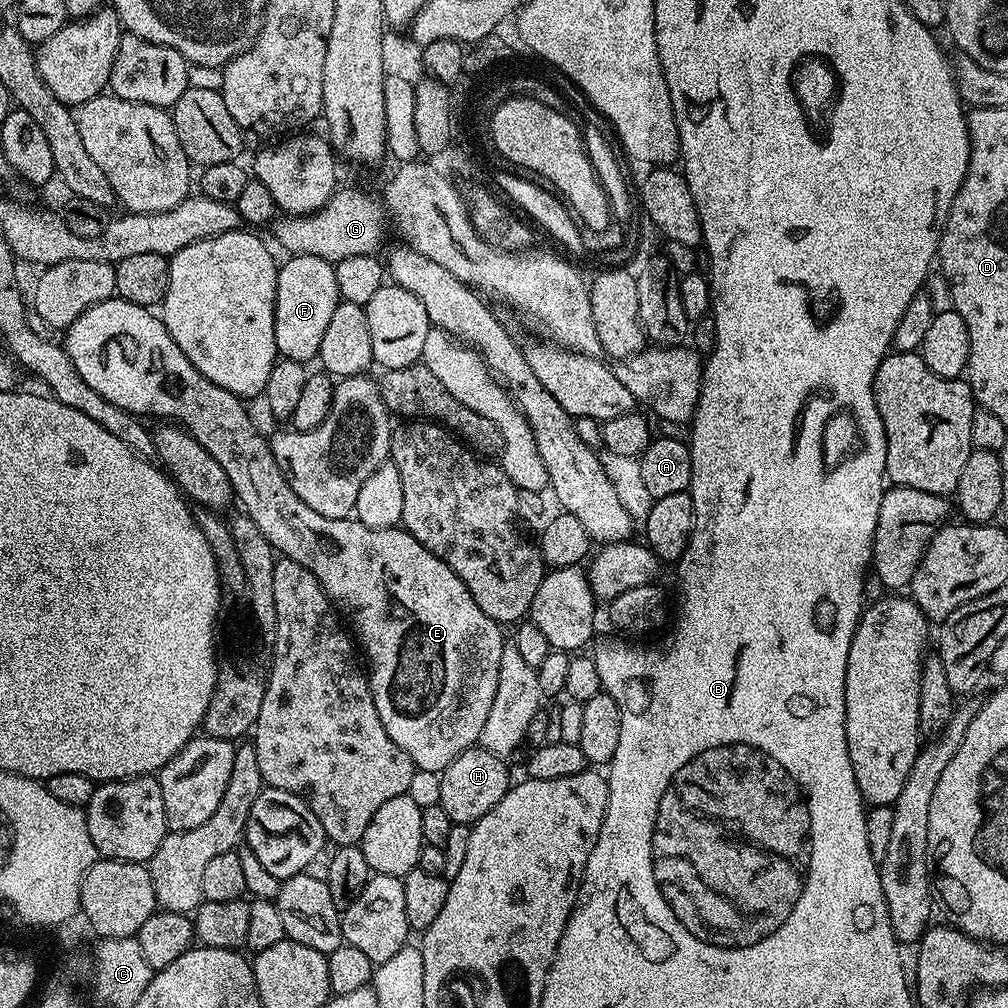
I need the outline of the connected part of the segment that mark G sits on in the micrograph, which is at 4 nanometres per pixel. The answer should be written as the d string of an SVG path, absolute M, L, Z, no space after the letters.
M341 187L316 212L308 215L285 215L275 221L275 228L276 240L285 248L285 253L294 256L313 256L314 258L335 262L342 258L354 258L354 254L374 256L381 251L379 248L380 243L384 240L384 212L380 209L380 204L374 197L367 196L366 193L359 192L356 188L343 189Z

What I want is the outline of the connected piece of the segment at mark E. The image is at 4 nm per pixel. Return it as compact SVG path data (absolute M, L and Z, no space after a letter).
M119 298L98 302L94 306L90 306L90 310L86 310L80 315L63 333L64 353L70 358L70 362L74 362L74 370L78 370L78 374L82 374L82 382L86 382L86 386L91 386L93 390L98 390L98 394L102 394L102 398L106 398L106 402L114 402L114 406L122 406L122 410L132 412L141 418L164 416L160 418L187 428L191 436L198 438L198 442L202 442L203 448L218 461L218 466L222 466L222 470L226 470L226 478L230 478L230 486L235 499L238 504L240 500L241 506L244 507L241 509L252 519L254 526L258 526L258 530L262 530L266 542L270 542L270 546L283 559L298 562L298 566L306 566L306 570L310 570L310 574L314 574L314 578L320 580L320 585L324 587L324 593L328 595L329 601L335 607L337 604L348 615L347 623L350 628L350 623L352 623L351 631L354 633L363 655L364 652L368 655L366 668L370 673L374 706L378 706L378 718L382 718L382 722L386 726L386 734L390 734L390 738L394 738L394 742L398 742L398 746L402 746L402 750L406 750L406 754L410 754L410 758L417 768L431 772L443 772L450 762L454 762L454 758L458 758L466 749L473 747L482 734L482 726L485 725L486 716L490 711L490 706L493 705L495 691L498 687L499 662L506 645L506 636L500 633L503 632L501 625L486 614L482 614L478 602L474 602L474 598L470 598L470 590L466 590L466 586L460 581L458 574L454 574L454 570L450 570L450 566L446 566L446 562L442 562L437 556L430 554L430 550L426 550L426 546L422 546L422 542L418 542L409 532L405 532L403 527L374 530L370 526L362 526L362 522L355 518L347 520L322 518L322 514L318 514L318 510L310 510L310 506L306 506L306 502L302 502L302 498L298 498L298 494L294 494L294 490L282 474L278 462L274 462L269 437L263 436L256 429L251 414L244 409L245 401L241 397L230 394L230 390L222 390L222 386L214 386L214 382L210 382L210 378L202 375L194 366L194 362L190 362L190 358L186 358L186 354L182 354L178 342L174 342L174 338L170 338L170 330L166 330L163 319L157 313L155 316L154 313L155 311L144 308L140 304Z

